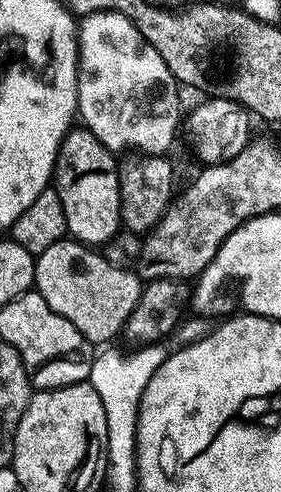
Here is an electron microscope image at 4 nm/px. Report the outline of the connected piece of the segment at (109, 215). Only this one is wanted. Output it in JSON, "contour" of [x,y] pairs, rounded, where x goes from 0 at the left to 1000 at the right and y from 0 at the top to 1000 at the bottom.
{"contour":[[[295,256],[260,258],[228,278],[228,295],[199,317],[192,380],[206,402],[221,402],[238,478],[253,486],[317,500],[367,500],[431,470],[427,341],[413,325],[388,301]]]}

